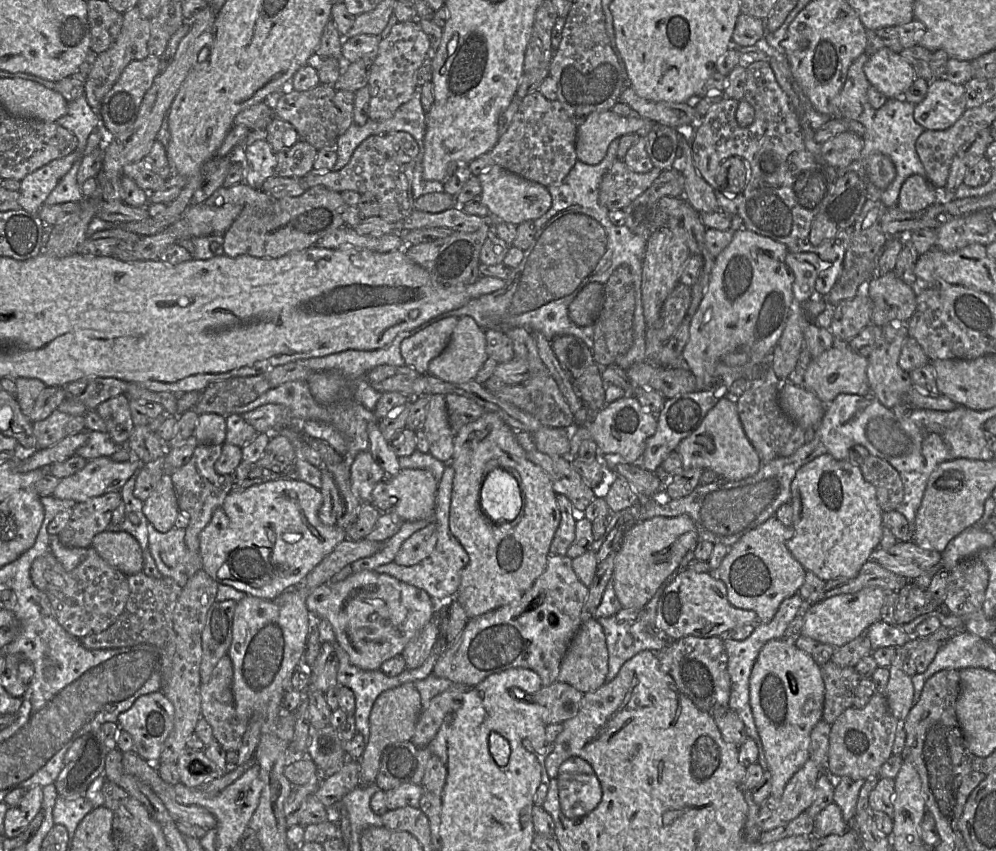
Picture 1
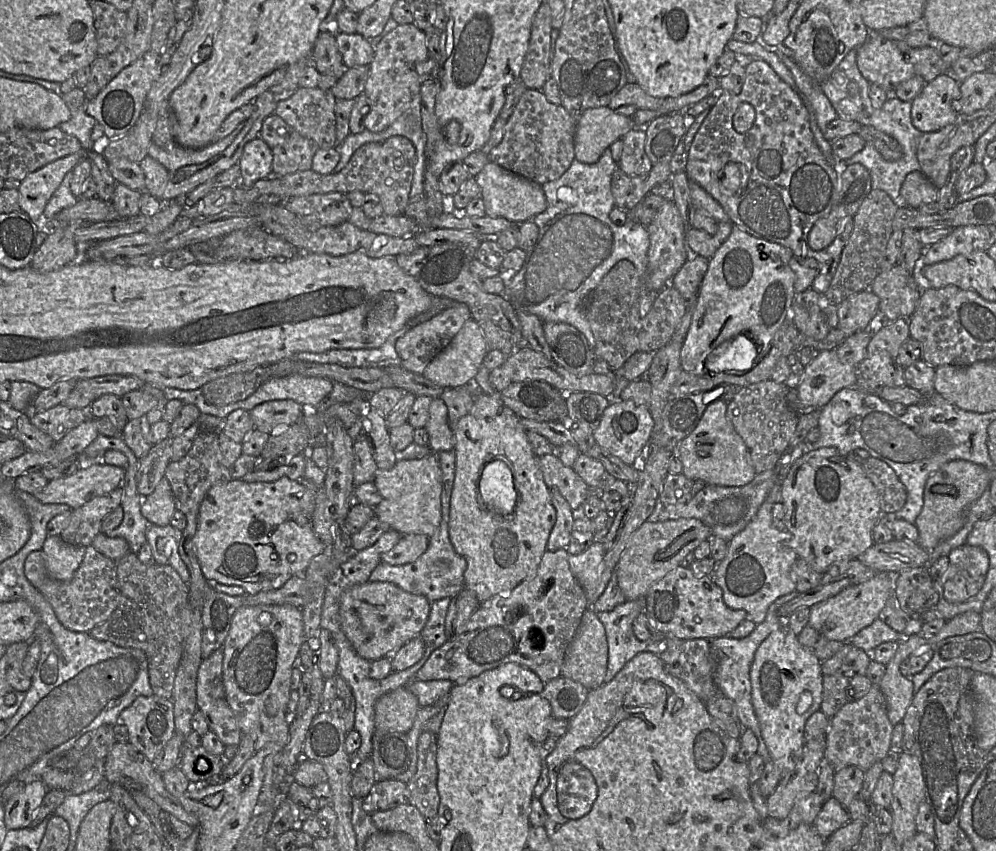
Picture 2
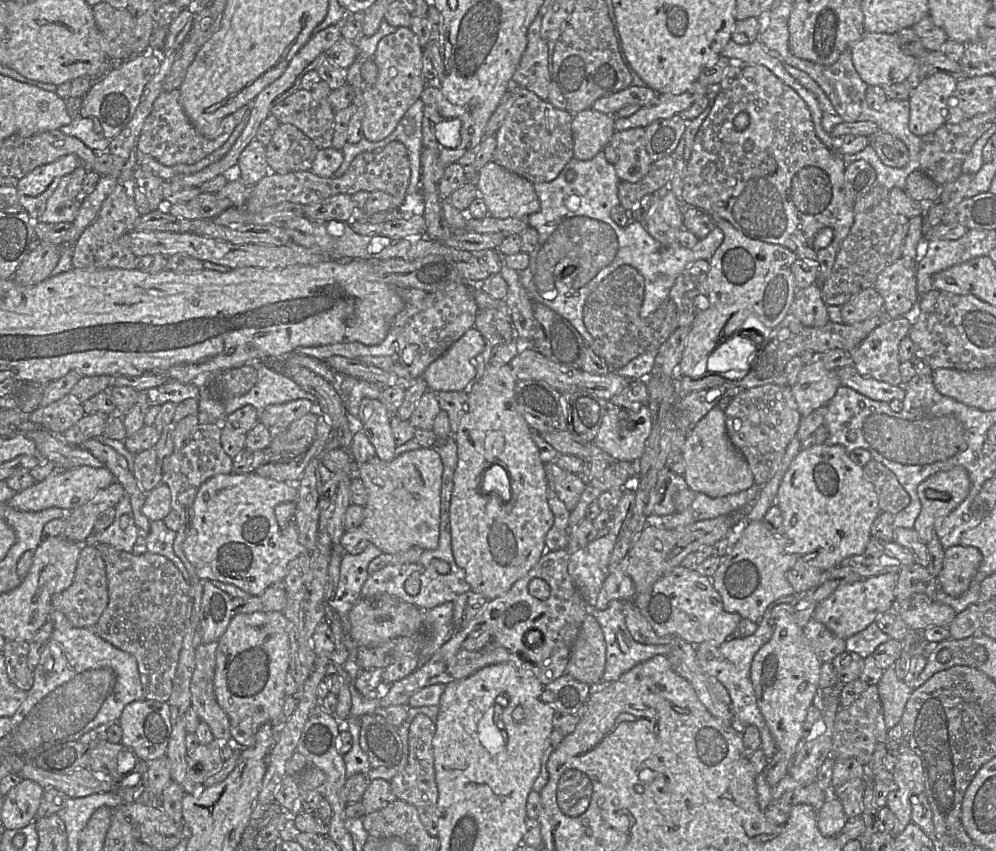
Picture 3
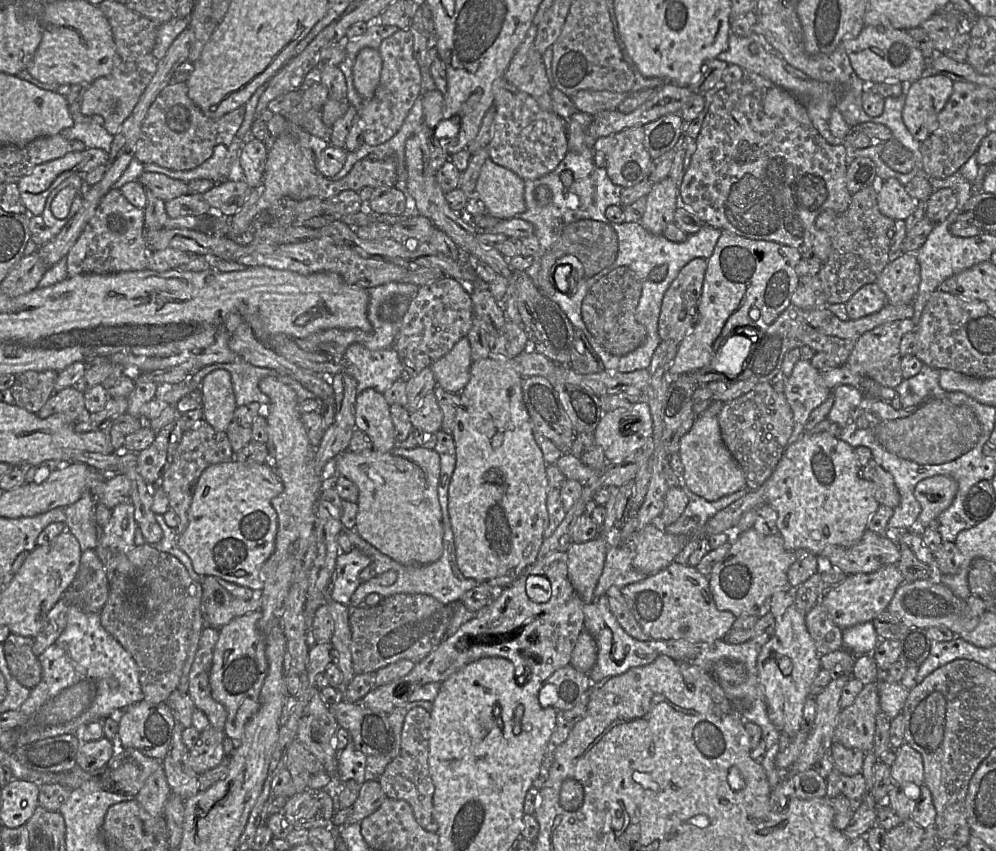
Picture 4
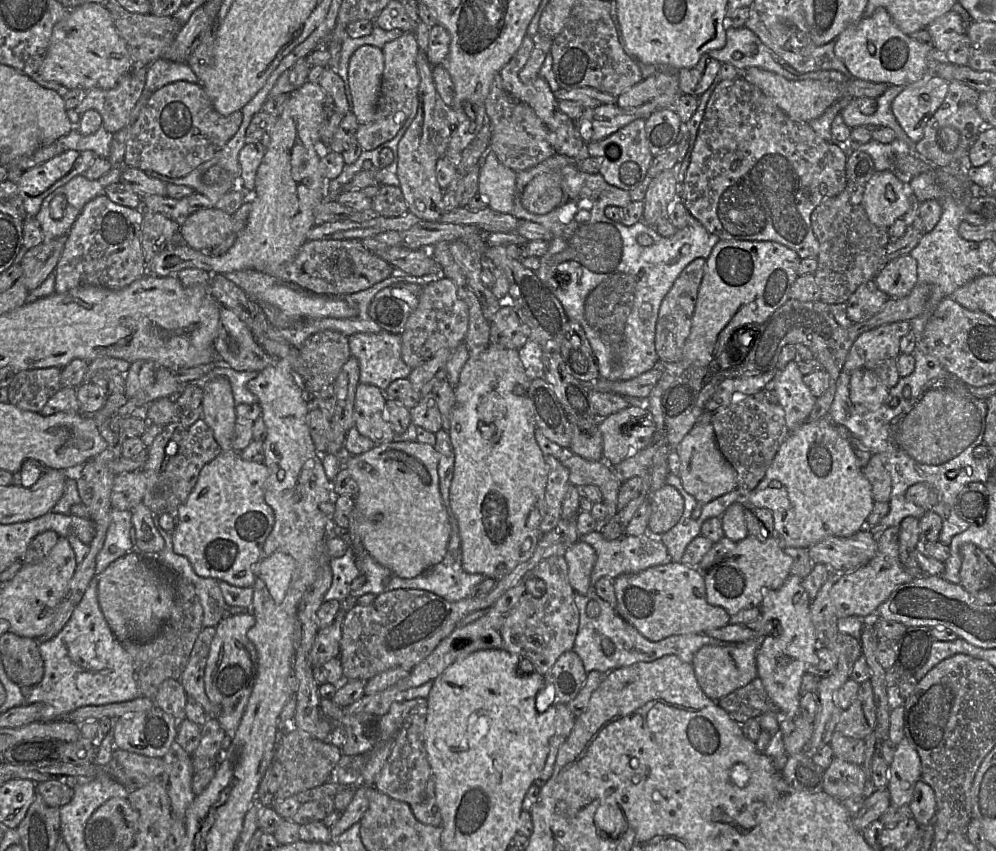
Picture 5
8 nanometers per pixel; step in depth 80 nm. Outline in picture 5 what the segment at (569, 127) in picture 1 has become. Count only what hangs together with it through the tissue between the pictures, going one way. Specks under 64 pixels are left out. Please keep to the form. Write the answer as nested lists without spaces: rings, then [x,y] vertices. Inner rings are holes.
[[[499,73],[494,75],[491,82],[485,108],[490,122],[489,148],[503,165],[514,171],[523,171],[556,154],[548,141],[546,125],[528,104],[516,99],[504,89]]]

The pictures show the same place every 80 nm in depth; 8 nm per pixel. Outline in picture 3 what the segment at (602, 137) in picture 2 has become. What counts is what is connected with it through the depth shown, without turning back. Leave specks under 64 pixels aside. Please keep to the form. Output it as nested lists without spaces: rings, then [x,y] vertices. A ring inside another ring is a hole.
[[[588,108],[572,120],[573,154],[579,160],[590,160],[609,144],[615,132],[614,114]]]

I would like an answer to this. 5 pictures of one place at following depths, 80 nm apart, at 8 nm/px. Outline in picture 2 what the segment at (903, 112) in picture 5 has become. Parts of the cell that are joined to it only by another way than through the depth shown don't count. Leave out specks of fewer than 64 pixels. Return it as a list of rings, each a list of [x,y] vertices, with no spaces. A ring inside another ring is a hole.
[[[944,73],[926,83],[921,92],[911,101],[911,121],[922,133],[935,132],[955,122],[959,115],[961,97],[960,82],[951,73]]]

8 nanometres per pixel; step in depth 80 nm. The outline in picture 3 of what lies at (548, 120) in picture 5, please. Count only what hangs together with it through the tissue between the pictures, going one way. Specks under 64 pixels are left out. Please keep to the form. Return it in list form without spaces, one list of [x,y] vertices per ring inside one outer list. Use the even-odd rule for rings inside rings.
[[[538,12],[528,28],[527,47],[512,76],[512,83],[548,101],[549,84],[552,79],[548,70],[548,44],[540,34],[542,17]]]

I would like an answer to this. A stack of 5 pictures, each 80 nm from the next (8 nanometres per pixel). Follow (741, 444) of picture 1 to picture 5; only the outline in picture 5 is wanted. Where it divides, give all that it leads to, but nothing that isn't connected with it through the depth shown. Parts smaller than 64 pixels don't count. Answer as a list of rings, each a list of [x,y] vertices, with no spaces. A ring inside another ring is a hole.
[[[711,423],[695,424],[682,439],[676,452],[680,458],[679,478],[682,486],[698,503],[692,512],[693,519],[700,517],[702,505],[737,488],[736,472],[719,451],[715,440],[714,428]]]

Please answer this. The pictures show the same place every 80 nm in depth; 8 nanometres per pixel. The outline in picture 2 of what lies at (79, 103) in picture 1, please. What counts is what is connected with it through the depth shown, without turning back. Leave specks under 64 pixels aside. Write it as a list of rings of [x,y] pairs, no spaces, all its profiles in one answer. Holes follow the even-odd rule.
[[[82,106],[72,114],[70,120],[61,123],[59,127],[63,132],[77,137],[85,150],[102,153],[111,139],[103,134],[95,143],[92,141],[91,133],[96,123],[96,119],[87,114]]]

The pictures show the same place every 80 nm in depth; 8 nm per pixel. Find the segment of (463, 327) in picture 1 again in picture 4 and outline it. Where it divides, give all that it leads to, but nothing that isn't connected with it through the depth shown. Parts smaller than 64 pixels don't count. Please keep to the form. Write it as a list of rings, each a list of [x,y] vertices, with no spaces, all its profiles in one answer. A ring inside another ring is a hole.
[[[464,336],[446,355],[436,360],[430,367],[437,386],[459,394],[469,382],[471,364],[471,347],[469,339]]]

